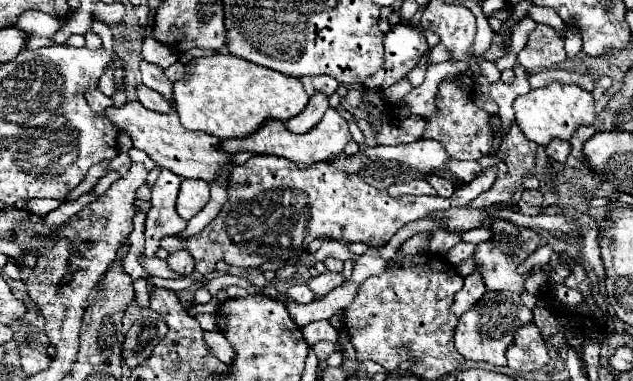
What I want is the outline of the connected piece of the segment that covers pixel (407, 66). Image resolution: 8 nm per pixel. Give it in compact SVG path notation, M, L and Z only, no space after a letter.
M409 25L391 27L385 33L385 65L375 75L367 77L363 85L383 89L401 81L427 51L427 41L419 29Z

